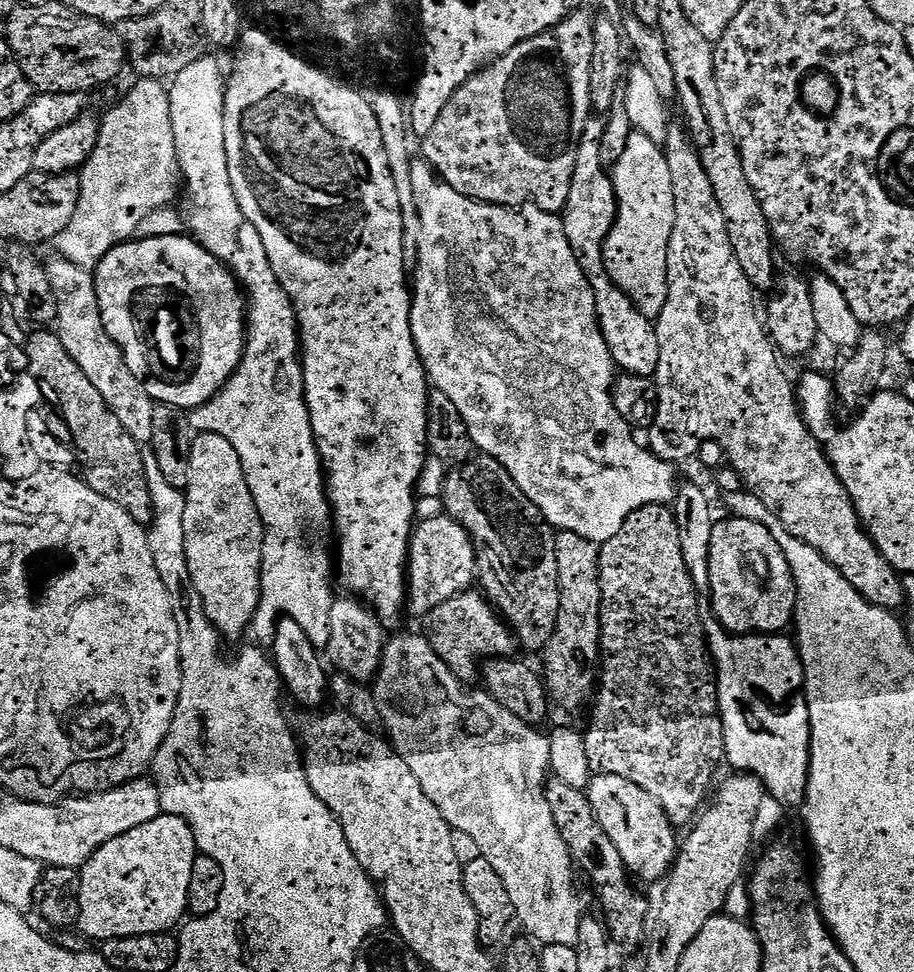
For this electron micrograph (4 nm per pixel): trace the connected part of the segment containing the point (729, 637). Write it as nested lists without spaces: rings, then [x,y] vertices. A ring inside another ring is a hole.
[[[715,618],[703,621],[706,647],[710,653],[711,663],[714,665],[714,683],[716,685],[716,703],[720,710],[720,722],[724,731],[724,760],[730,769],[737,773],[748,773],[756,776],[764,786],[764,791],[777,805],[796,804],[803,805],[804,797],[808,795],[808,763],[812,757],[812,731],[810,730],[810,714],[808,713],[808,700],[804,696],[804,663],[800,661],[800,649],[795,643],[787,640],[784,634],[768,634],[761,638],[752,634],[733,634],[720,625]]]

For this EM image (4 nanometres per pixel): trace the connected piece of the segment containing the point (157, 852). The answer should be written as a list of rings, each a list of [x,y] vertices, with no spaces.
[[[161,814],[148,824],[138,826],[108,842],[83,861],[78,872],[78,928],[89,941],[103,942],[131,936],[159,936],[160,928],[175,929],[185,915],[185,884],[188,871],[197,867],[193,861],[196,839],[186,821]]]

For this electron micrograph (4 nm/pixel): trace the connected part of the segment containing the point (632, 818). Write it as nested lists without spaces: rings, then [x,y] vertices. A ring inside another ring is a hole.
[[[614,774],[593,775],[588,781],[586,795],[602,830],[606,830],[606,838],[610,838],[610,842],[614,842],[618,854],[622,854],[622,862],[629,873],[635,879],[637,876],[640,880],[663,881],[676,860],[678,837],[676,838],[677,829],[662,810],[662,806],[658,806],[656,799],[650,794],[646,794],[646,790],[642,790],[634,782],[630,782],[626,778],[618,778]]]

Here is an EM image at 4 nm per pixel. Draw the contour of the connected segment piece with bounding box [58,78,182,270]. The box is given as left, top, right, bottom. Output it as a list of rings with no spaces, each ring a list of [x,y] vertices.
[[[140,78],[137,84],[121,98],[104,118],[99,121],[96,149],[84,164],[80,177],[80,200],[77,202],[72,221],[58,237],[59,255],[63,259],[92,270],[103,261],[111,248],[135,237],[138,222],[148,212],[169,207],[178,196],[182,184],[180,163],[176,158],[174,130],[170,122],[168,88],[159,79]]]

